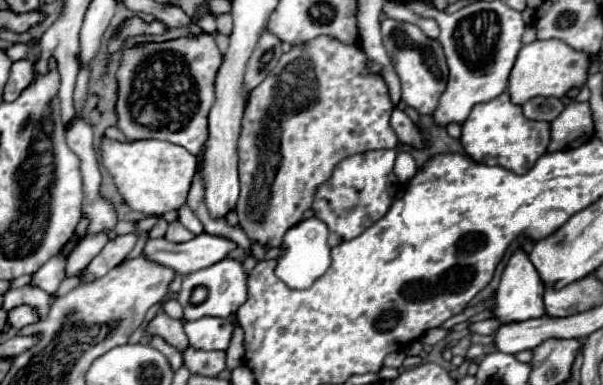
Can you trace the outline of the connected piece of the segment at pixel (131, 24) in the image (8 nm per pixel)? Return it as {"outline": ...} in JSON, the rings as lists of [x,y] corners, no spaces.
{"outline":[[[131,18],[127,20],[119,30],[117,30],[117,36],[115,40],[111,40],[109,44],[109,52],[115,52],[121,48],[123,40],[127,36],[133,36],[133,34],[163,34],[165,32],[165,26],[161,22],[153,22],[153,24],[145,24],[141,18]]]}

